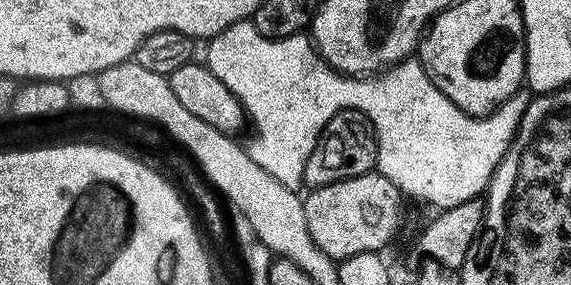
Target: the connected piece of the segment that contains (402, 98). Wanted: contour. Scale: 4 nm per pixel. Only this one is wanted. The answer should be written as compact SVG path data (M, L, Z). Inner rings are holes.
M242 20L221 30L210 37L206 44L207 68L213 70L213 74L217 74L217 78L221 78L221 82L225 82L225 86L233 90L236 98L243 103L249 128L255 131L251 141L246 141L245 144L249 158L253 158L253 162L257 162L261 170L273 174L273 178L277 178L281 186L290 188L295 188L297 178L302 177L305 162L309 154L313 154L313 146L326 124L343 108L352 108L361 110L361 114L371 119L379 151L377 171L399 187L400 192L408 197L417 196L421 200L428 200L429 203L436 204L434 207L439 210L469 202L484 195L495 167L506 154L517 126L533 99L530 91L520 90L488 116L471 116L468 112L461 111L452 100L445 98L445 94L441 94L437 86L433 86L418 59L401 60L378 74L362 78L344 76L321 59L310 35L300 34L270 40L255 29L251 20Z

